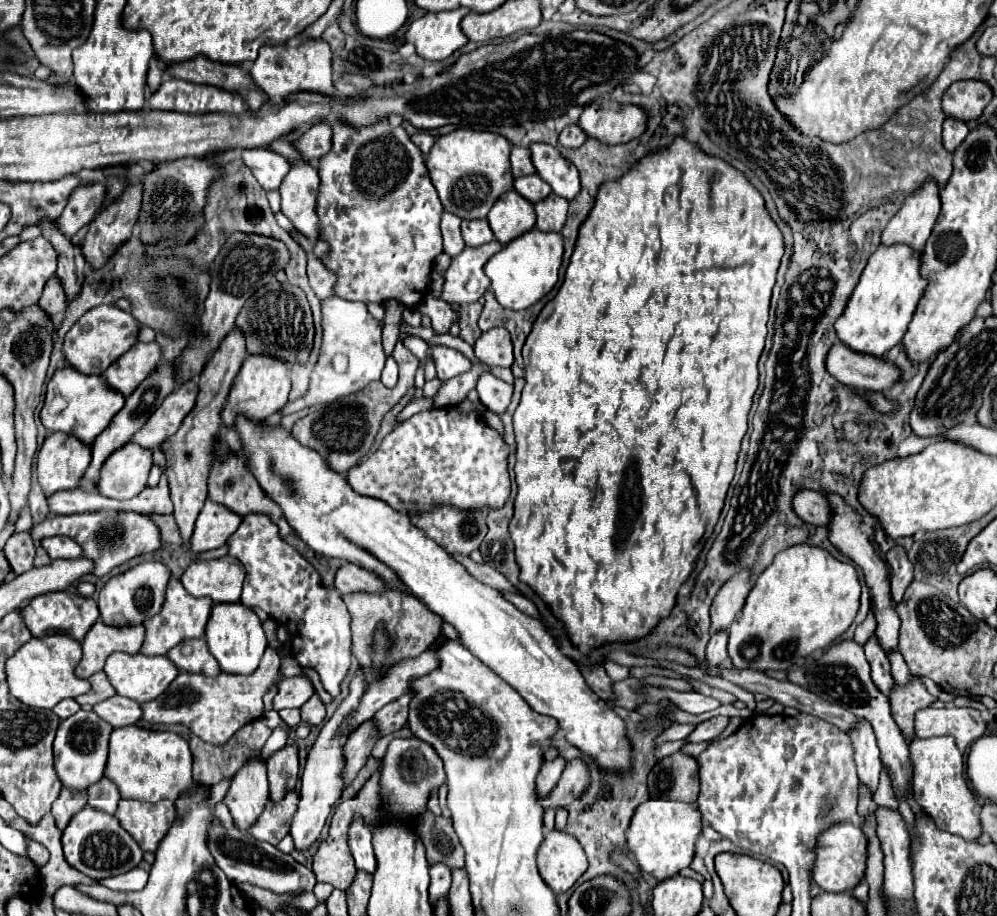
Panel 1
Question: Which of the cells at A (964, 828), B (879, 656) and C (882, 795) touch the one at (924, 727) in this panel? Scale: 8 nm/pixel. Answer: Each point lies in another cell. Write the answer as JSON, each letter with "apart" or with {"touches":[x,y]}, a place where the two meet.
{"A":{"touches":[942,735]},"B":"apart","C":"apart"}

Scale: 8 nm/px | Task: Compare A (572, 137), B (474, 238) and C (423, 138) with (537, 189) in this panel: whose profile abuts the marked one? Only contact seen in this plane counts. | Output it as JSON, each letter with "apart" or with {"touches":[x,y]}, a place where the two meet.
{"A":"apart","B":"apart","C":"apart"}

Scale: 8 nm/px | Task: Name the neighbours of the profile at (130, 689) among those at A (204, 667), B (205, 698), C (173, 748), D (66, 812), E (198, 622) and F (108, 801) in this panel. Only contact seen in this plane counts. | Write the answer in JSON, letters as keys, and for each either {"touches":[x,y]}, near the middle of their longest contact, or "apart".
{"A":{"touches":[172,663]},"B":{"touches":[163,691]},"C":"apart","D":"apart","E":{"touches":[152,655]},"F":"apart"}

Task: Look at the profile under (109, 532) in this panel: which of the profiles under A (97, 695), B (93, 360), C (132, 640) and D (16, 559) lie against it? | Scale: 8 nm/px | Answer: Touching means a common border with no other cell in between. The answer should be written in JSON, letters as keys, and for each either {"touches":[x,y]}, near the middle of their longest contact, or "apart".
{"A":"apart","B":"apart","C":"apart","D":{"touches":[31,535]}}

